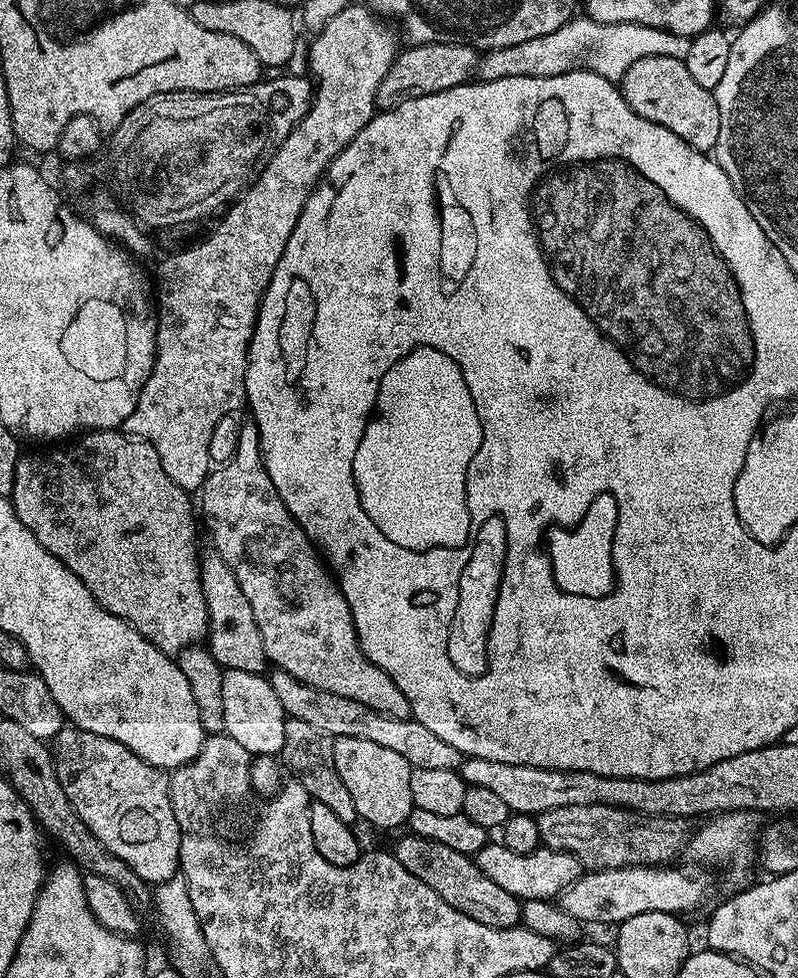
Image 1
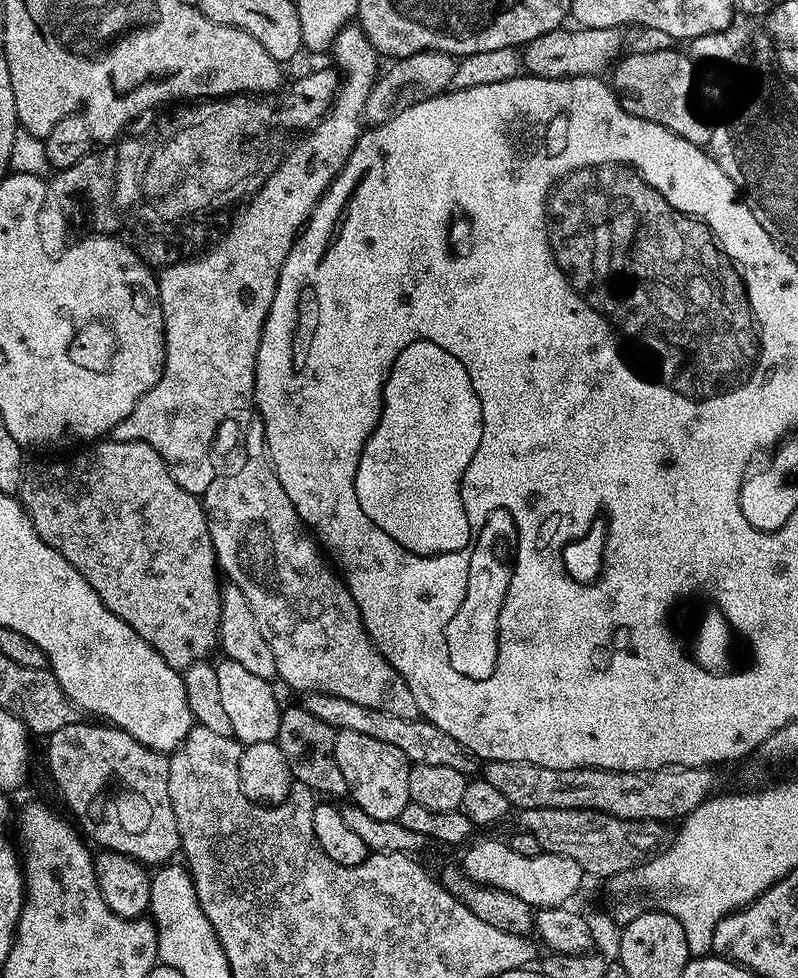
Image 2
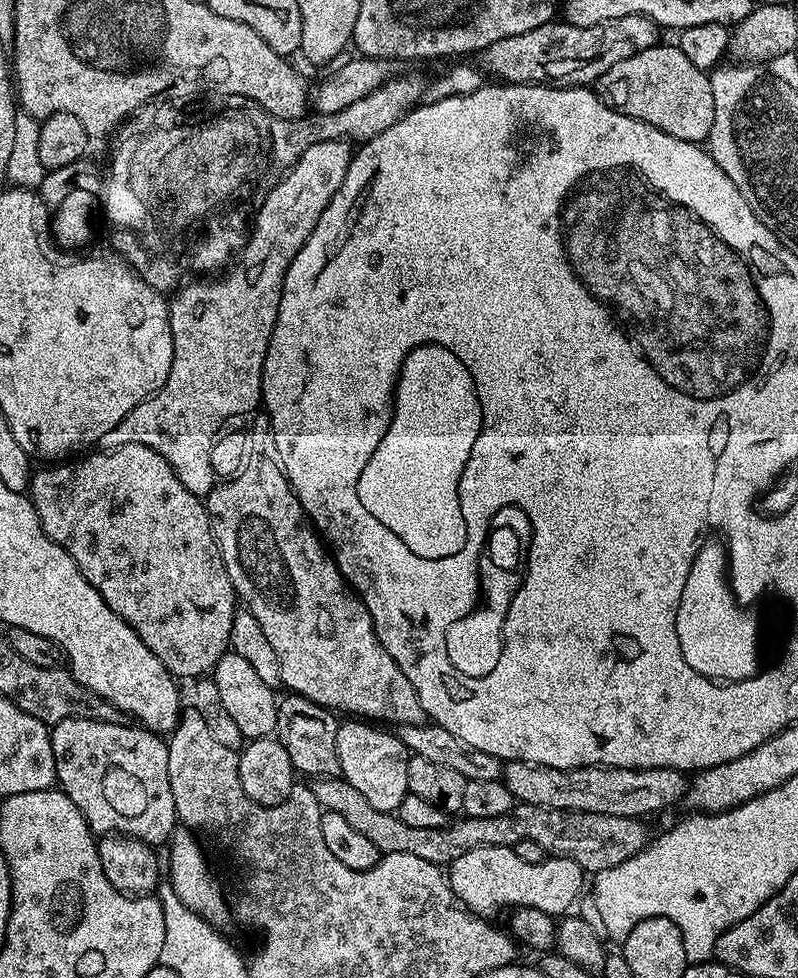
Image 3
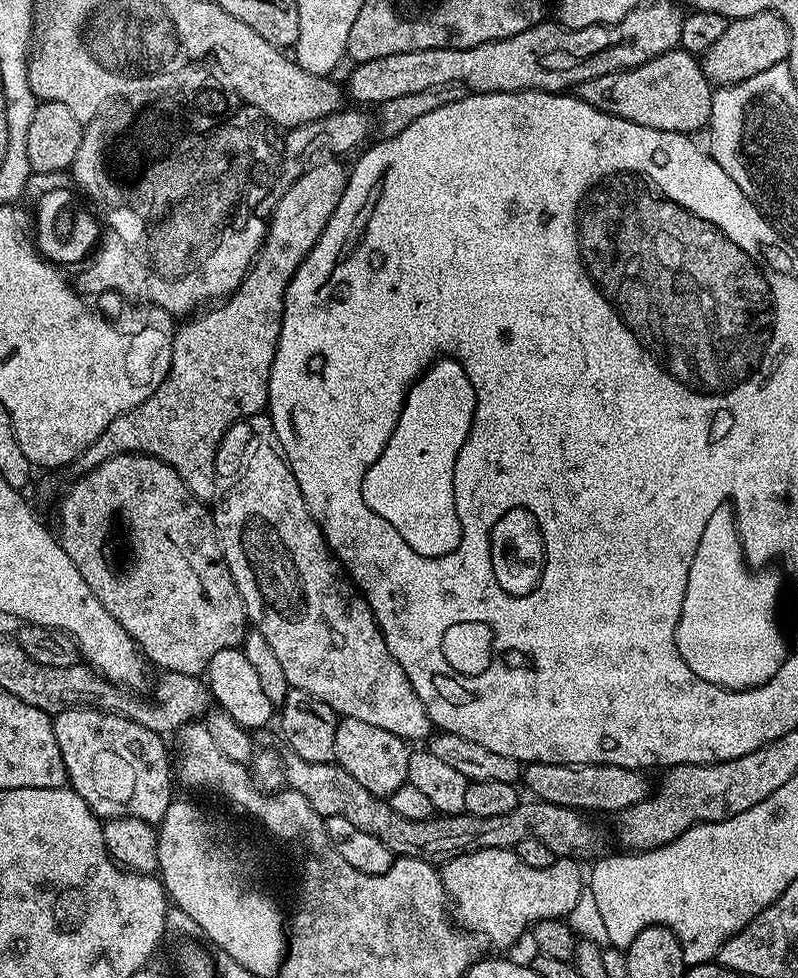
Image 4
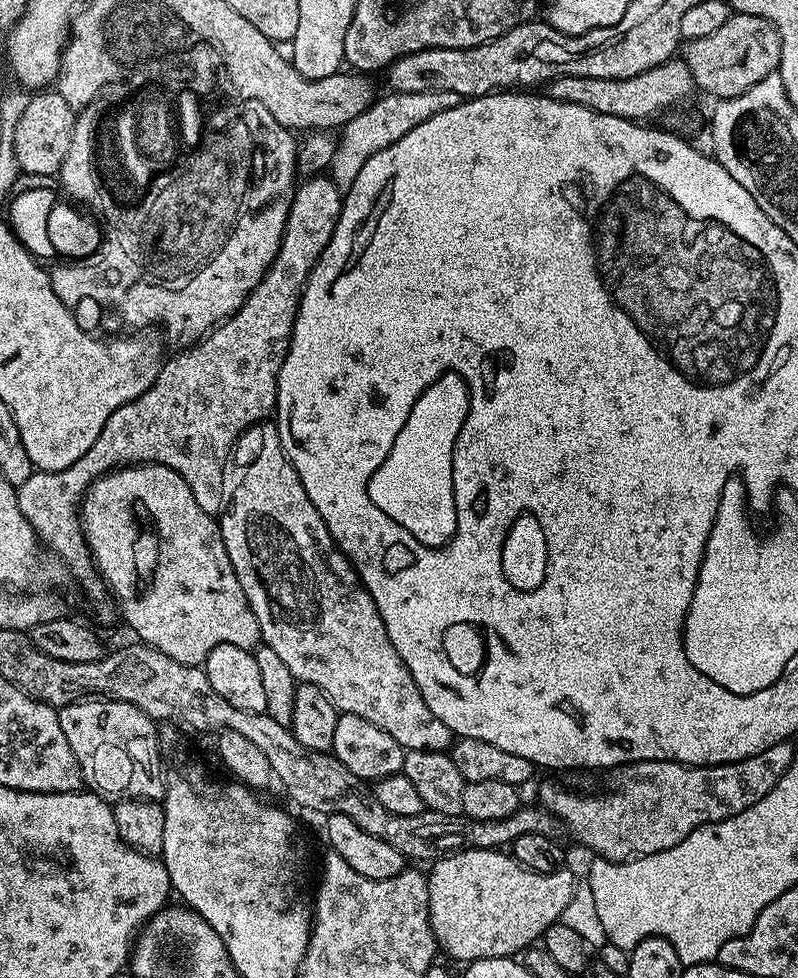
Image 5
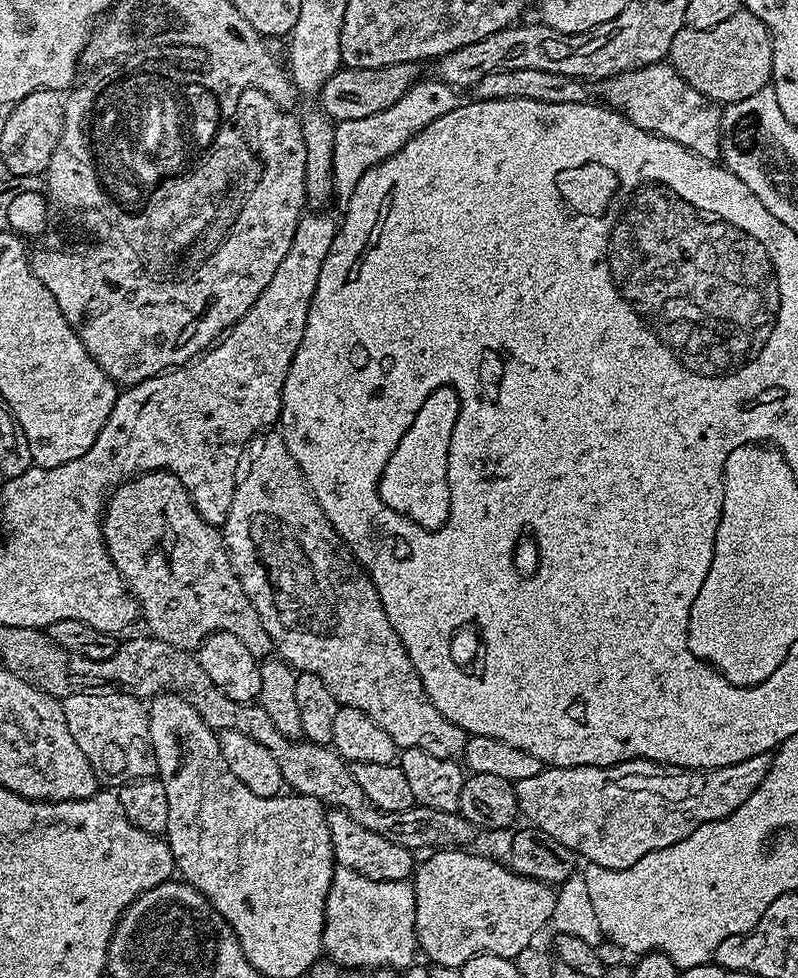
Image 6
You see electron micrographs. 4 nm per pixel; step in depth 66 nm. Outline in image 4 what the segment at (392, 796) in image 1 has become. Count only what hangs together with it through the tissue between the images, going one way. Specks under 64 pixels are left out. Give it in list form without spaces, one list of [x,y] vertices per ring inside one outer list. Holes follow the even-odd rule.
[[[349,716],[338,719],[338,735],[334,738],[336,751],[335,763],[352,775],[360,785],[366,786],[370,794],[381,798],[390,798],[398,786],[408,783],[409,741],[396,734],[390,734],[381,727],[370,726]]]

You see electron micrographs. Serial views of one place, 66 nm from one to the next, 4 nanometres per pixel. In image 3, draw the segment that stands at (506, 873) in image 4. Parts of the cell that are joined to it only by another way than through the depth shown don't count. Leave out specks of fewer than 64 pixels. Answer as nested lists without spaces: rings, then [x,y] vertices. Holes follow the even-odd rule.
[[[478,846],[478,850],[466,850],[462,858],[454,858],[454,862],[447,865],[446,875],[452,893],[470,911],[485,918],[492,918],[503,908],[537,908],[556,918],[567,913],[571,909],[568,907],[581,899],[580,891],[586,888],[586,873],[578,862],[565,856],[545,858],[537,864],[522,862],[515,848],[502,846]]]

